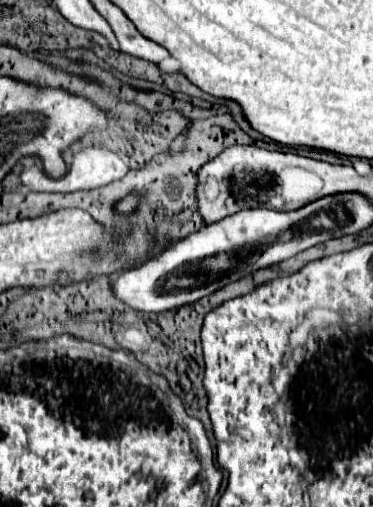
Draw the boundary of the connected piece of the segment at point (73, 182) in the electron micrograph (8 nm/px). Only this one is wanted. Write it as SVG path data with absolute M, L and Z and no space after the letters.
M89 147L89 149L81 149L77 153L73 153L73 161L71 167L67 171L65 177L61 179L51 179L51 177L29 177L29 175L41 175L45 173L41 167L27 167L21 171L21 185L25 185L31 191L79 191L79 189L97 189L103 187L107 183L113 183L121 177L125 177L129 171L129 167L121 161L121 157L109 149L103 147Z

